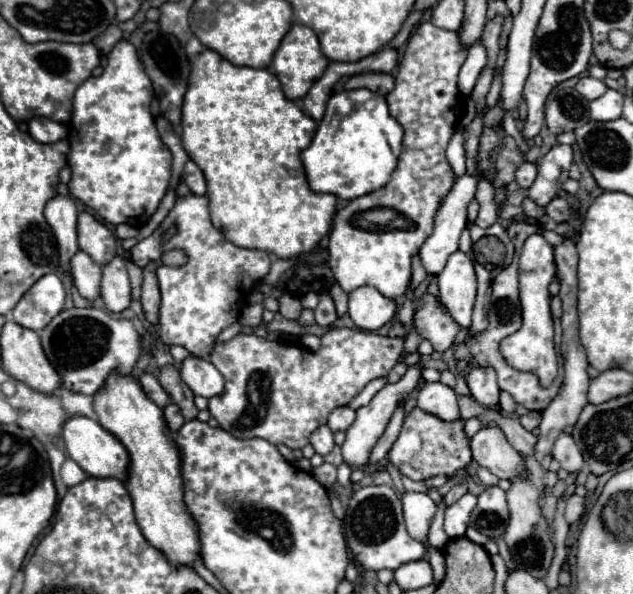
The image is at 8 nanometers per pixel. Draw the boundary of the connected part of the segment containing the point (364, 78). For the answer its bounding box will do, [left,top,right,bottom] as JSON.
[345,73,395,95]

